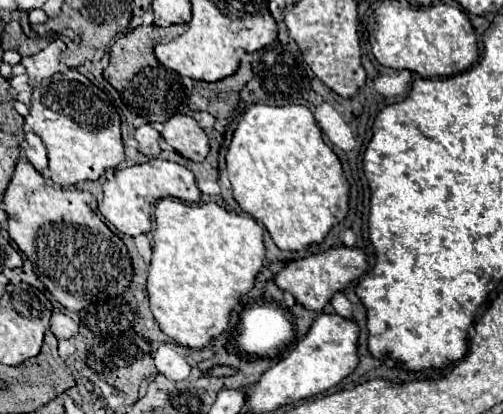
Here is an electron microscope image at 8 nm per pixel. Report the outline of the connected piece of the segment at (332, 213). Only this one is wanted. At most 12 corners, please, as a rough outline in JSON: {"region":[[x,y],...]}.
{"region":[[252,105],[226,153],[238,205],[284,251],[348,213],[304,105]]}

